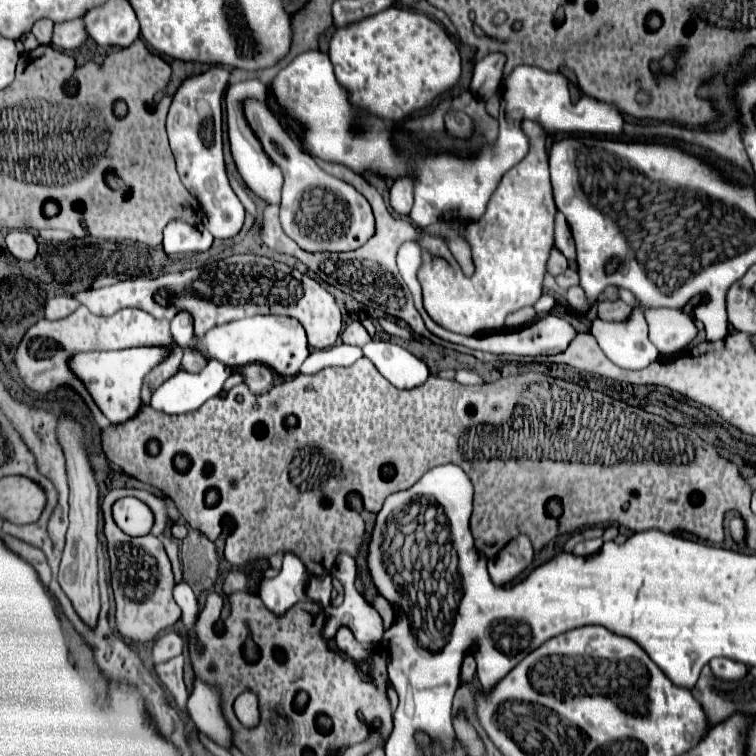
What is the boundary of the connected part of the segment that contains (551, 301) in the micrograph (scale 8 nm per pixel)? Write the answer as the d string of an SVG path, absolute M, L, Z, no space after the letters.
M543 292L541 298L538 300L535 306L533 306L533 308L535 308L537 316L543 316L548 314L555 304L556 304L555 299L548 293Z

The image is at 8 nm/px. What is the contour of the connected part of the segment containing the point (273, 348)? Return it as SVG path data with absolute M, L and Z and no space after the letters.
M179 312L171 320L171 336L173 342L185 352L197 352L205 354L209 360L217 360L229 368L233 366L245 366L245 364L265 364L271 370L275 370L279 376L293 378L299 374L301 364L309 356L309 346L307 346L307 336L303 326L287 316L251 316L251 318L241 318L233 320L229 324L213 326L211 332L205 336L195 336L193 332L193 318L187 312Z

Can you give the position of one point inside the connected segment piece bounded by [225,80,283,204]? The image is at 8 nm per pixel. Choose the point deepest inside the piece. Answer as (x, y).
(260, 174)

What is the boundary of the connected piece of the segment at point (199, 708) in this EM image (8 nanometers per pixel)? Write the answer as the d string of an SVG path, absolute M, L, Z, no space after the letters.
M195 678L187 698L187 710L199 732L209 736L221 748L233 748L233 730L221 710L221 692L201 678Z

